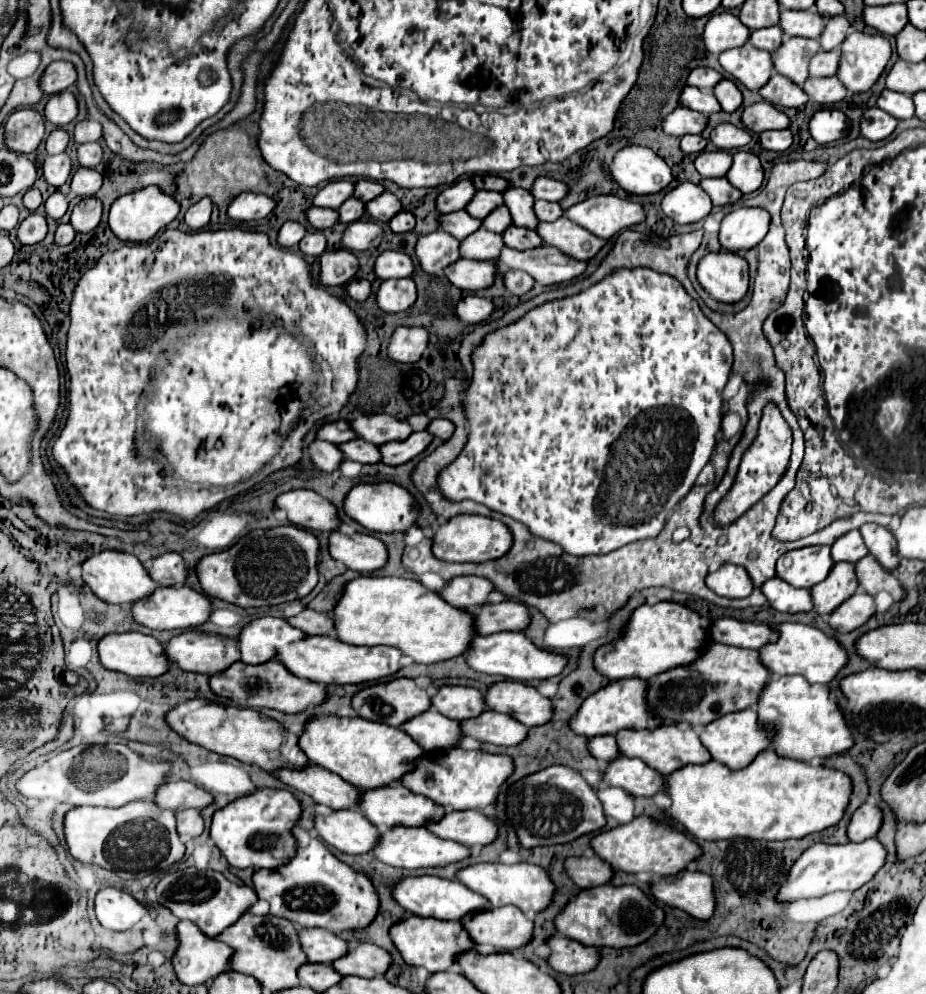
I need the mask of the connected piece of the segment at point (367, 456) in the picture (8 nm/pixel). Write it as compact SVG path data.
M352 438L352 442L346 442L344 446L340 446L340 450L344 450L344 458L348 458L348 460L356 460L362 464L380 462L378 448L362 438Z

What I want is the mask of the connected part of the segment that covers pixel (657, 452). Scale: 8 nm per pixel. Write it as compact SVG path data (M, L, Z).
M652 268L636 270L612 270L606 278L592 284L580 294L566 296L562 300L548 300L540 306L530 308L516 322L496 328L484 336L482 344L472 352L472 382L462 392L462 412L466 416L468 440L460 456L440 470L438 490L450 502L474 500L488 506L504 516L514 518L524 524L528 532L548 542L562 546L566 554L586 556L586 554L608 554L620 546L656 538L664 528L668 516L676 504L690 492L698 474L712 458L716 448L716 436L722 424L724 398L722 392L728 384L732 370L732 346L728 338L718 332L718 328L708 322L698 302L684 292L680 282L668 274L660 274Z

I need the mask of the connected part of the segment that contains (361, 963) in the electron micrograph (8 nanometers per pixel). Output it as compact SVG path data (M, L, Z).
M360 942L356 948L348 948L344 958L332 962L332 968L338 970L342 976L354 974L362 978L374 978L388 970L390 954L384 948Z

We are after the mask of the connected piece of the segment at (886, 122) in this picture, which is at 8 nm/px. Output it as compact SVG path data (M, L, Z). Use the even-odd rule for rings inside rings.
M868 108L862 114L860 120L860 134L868 140L884 140L888 138L896 128L896 118L892 118L890 114L886 114L880 108Z

